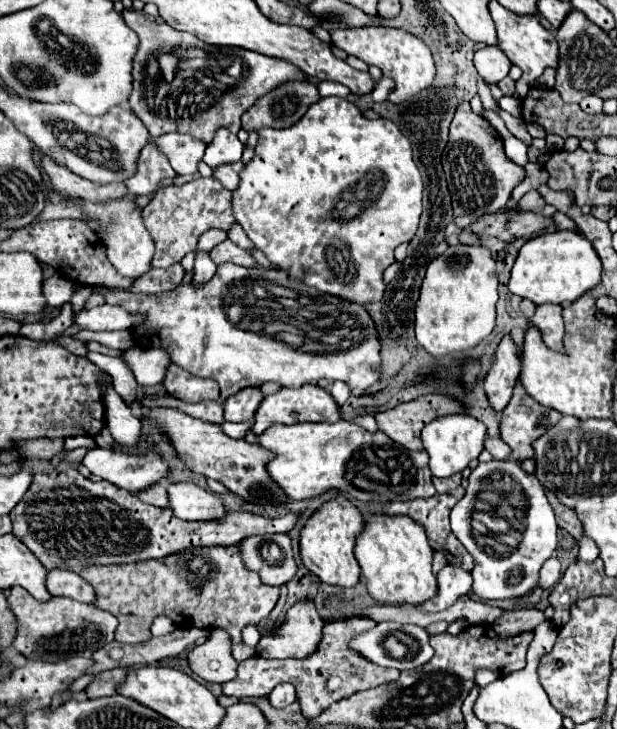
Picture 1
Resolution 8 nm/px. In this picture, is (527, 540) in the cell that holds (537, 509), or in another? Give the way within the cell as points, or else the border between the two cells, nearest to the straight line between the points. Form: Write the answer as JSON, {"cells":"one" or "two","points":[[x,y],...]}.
{"cells":"one","points":[[534,525]]}

